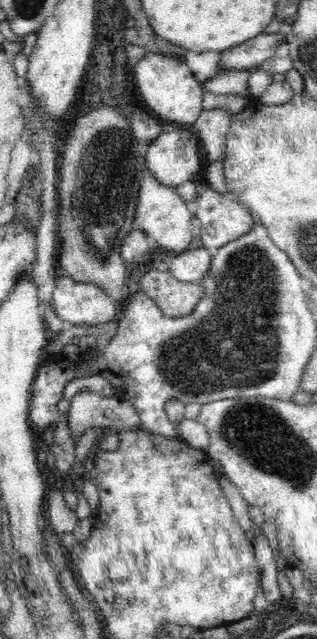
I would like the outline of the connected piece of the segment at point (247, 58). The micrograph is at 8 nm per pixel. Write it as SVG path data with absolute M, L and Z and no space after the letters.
M277 32L276 34L262 33L254 35L254 38L246 39L242 44L236 44L228 48L228 50L222 51L219 59L219 66L226 68L227 70L242 70L251 67L260 67L262 62L268 60L272 55L276 53L276 48L280 46L282 33Z

